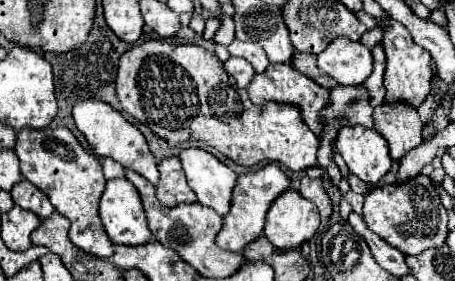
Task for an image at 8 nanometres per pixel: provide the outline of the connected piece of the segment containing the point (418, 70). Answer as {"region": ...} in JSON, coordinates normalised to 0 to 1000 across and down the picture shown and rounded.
{"region":[[[875,75],[844,117],[844,189],[848,189],[848,260],[844,260],[844,310],[848,310],[848,367],[888,359],[905,381],[919,381],[932,345],[945,331],[945,281],[949,281],[949,203],[941,181],[919,167],[888,89]]]}

